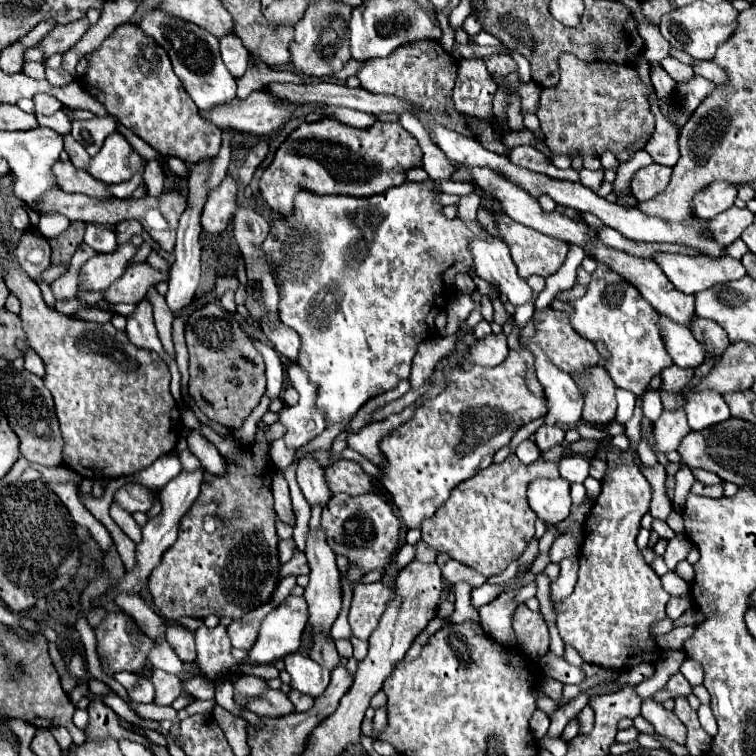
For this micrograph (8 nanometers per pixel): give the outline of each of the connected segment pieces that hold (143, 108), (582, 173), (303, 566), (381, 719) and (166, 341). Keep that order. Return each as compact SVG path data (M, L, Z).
M136 24L118 26L102 42L102 46L90 54L88 68L80 78L80 84L90 92L90 96L94 96L94 100L98 100L106 108L110 116L118 120L120 126L132 130L164 158L176 156L188 164L198 164L202 160L212 160L220 150L220 128L202 120L196 104L190 100L190 96L182 88L182 82L174 74L166 50L156 44L152 36L146 36L146 32L136 28Z
M582 168L582 170L578 170L578 176L580 176L580 182L582 184L586 184L590 190L598 192L600 186L602 186L602 180L604 180L604 168L600 168L598 172L592 172L592 170Z
M294 548L294 556L290 562L286 562L282 568L280 568L280 580L286 578L286 576L298 576L298 574L308 574L308 564L306 564L306 556L302 550Z
M378 708L376 716L374 716L374 730L372 730L372 740L378 740L380 730L386 726L386 708Z
M152 284L152 286L148 288L148 292L146 292L146 300L148 300L148 302L152 304L152 308L154 308L156 330L158 330L158 336L160 336L164 348L166 348L166 352L168 352L170 356L174 356L174 346L172 346L172 320L174 320L174 316L170 314L164 298L156 292L154 284Z

